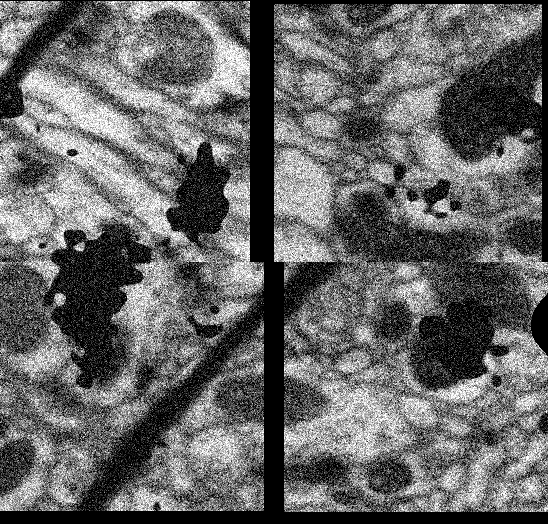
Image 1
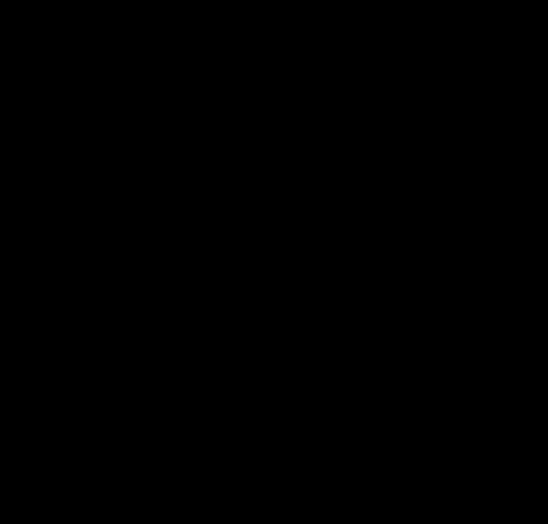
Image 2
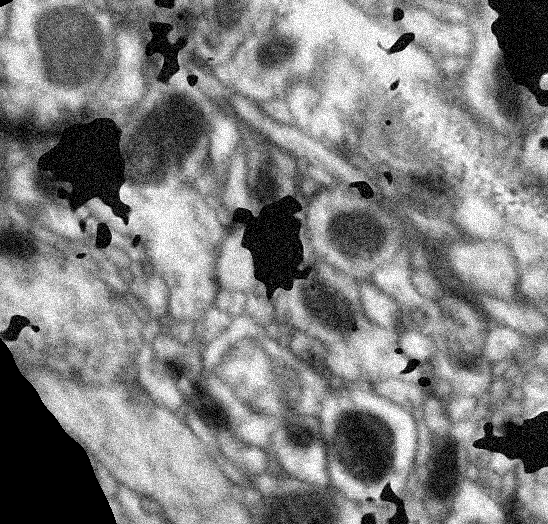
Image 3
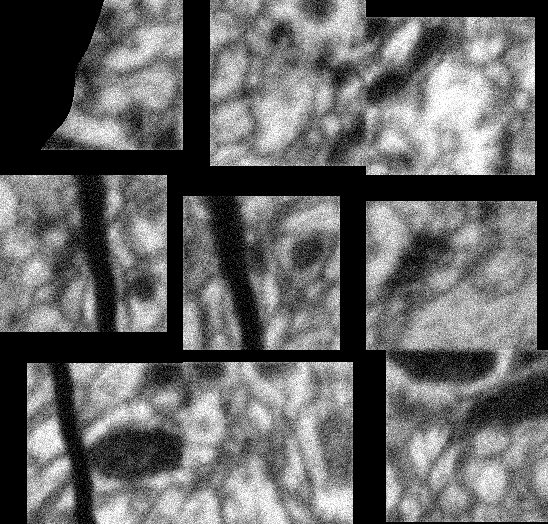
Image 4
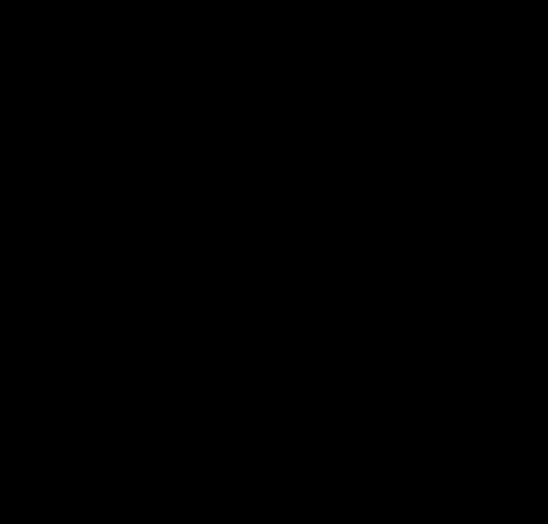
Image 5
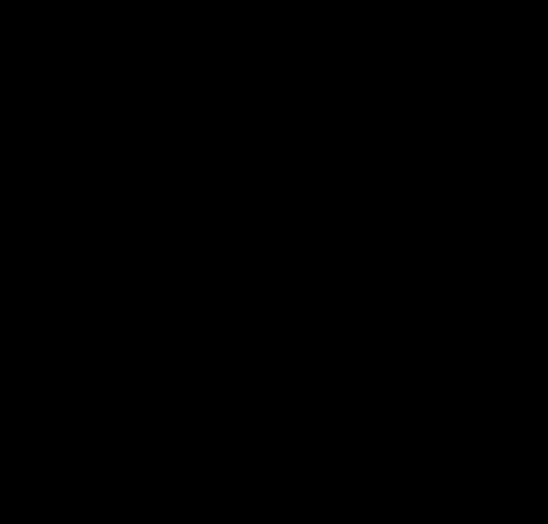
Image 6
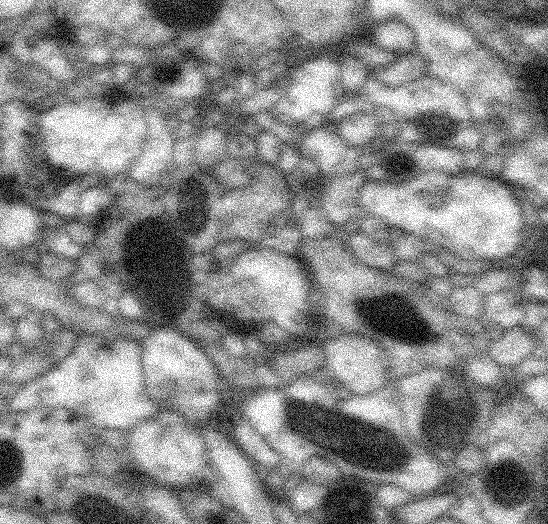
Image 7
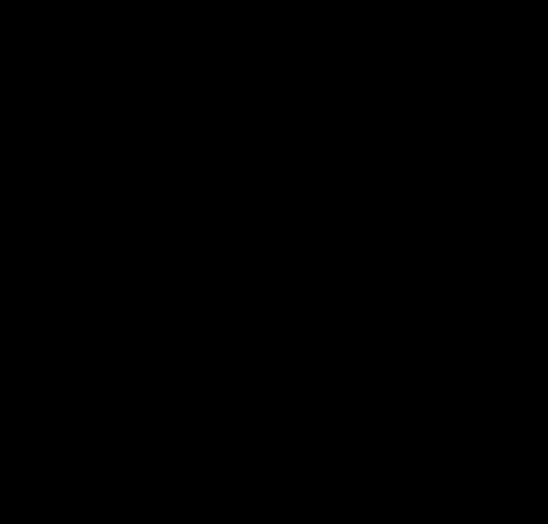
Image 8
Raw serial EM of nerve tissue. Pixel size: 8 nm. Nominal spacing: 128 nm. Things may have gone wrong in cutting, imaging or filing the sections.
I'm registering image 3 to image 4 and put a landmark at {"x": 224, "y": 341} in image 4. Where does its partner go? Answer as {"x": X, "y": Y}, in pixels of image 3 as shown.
{"x": 421, "y": 278}

